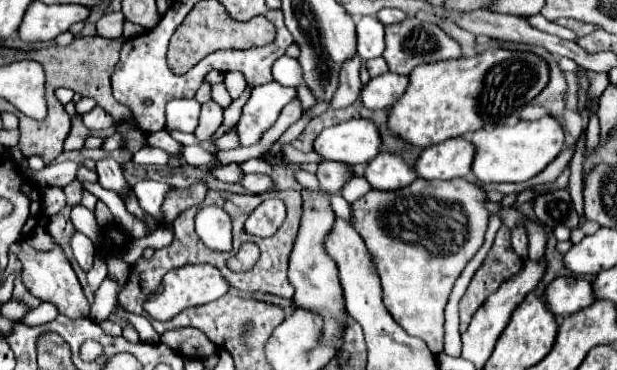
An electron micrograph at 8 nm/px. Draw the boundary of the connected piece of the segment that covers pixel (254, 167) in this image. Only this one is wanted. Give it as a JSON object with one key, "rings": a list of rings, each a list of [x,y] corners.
{"rings":[[[253,158],[248,160],[248,162],[242,162],[242,164],[240,164],[240,168],[242,168],[246,174],[262,173],[270,175],[272,173],[272,166],[266,164],[259,158]]]}

